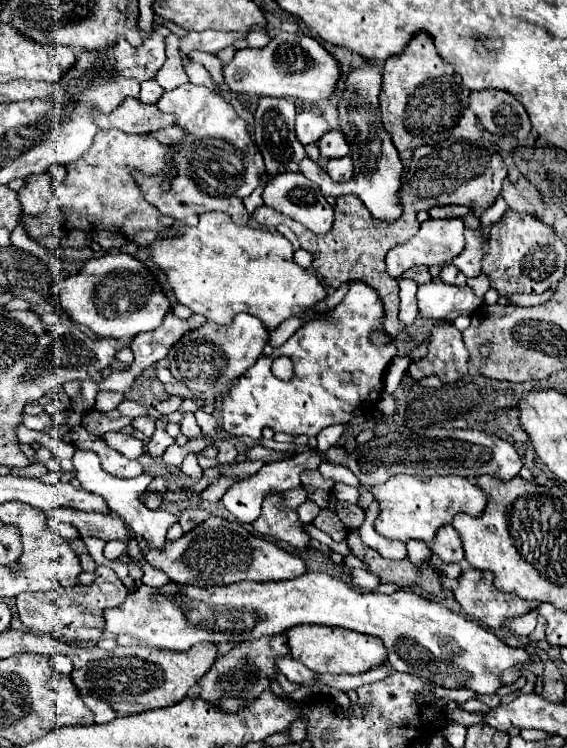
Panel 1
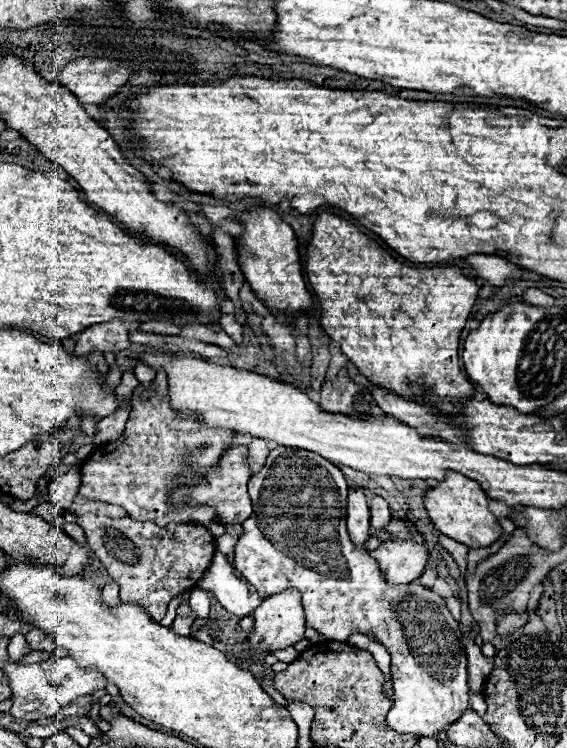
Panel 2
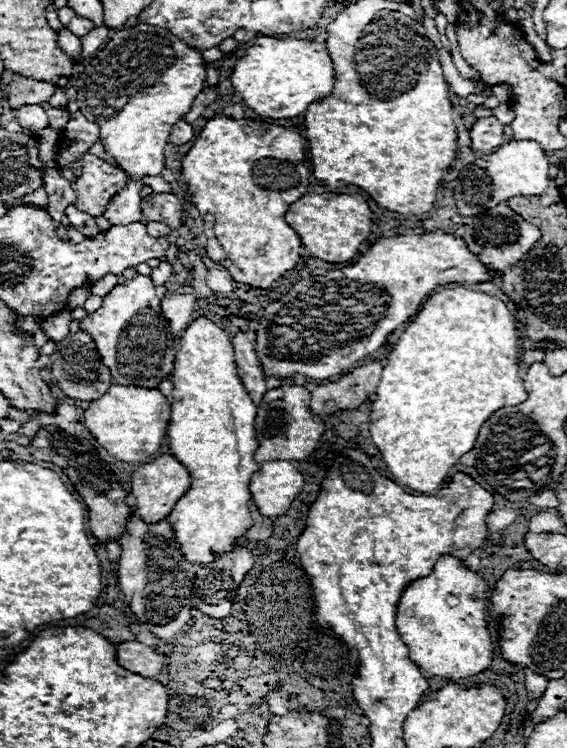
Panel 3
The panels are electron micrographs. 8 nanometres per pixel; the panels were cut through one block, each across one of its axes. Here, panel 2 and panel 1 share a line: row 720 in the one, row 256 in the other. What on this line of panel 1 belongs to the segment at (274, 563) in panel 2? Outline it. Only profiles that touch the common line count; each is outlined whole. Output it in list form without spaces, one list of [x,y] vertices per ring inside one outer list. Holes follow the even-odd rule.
[[[444,218],[444,220],[432,220],[420,224],[420,230],[414,238],[410,238],[404,244],[394,246],[386,256],[386,268],[392,278],[400,278],[408,268],[412,266],[434,266],[434,264],[446,264],[448,260],[456,258],[460,250],[464,250],[464,222],[462,218]]]

